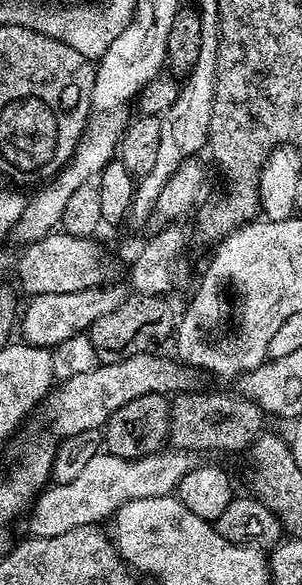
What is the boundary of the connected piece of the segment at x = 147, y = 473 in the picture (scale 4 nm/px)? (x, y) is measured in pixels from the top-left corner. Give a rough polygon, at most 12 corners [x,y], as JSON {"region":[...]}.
{"region":[[166,450],[99,452],[29,507],[35,538],[109,519],[156,497]]}

